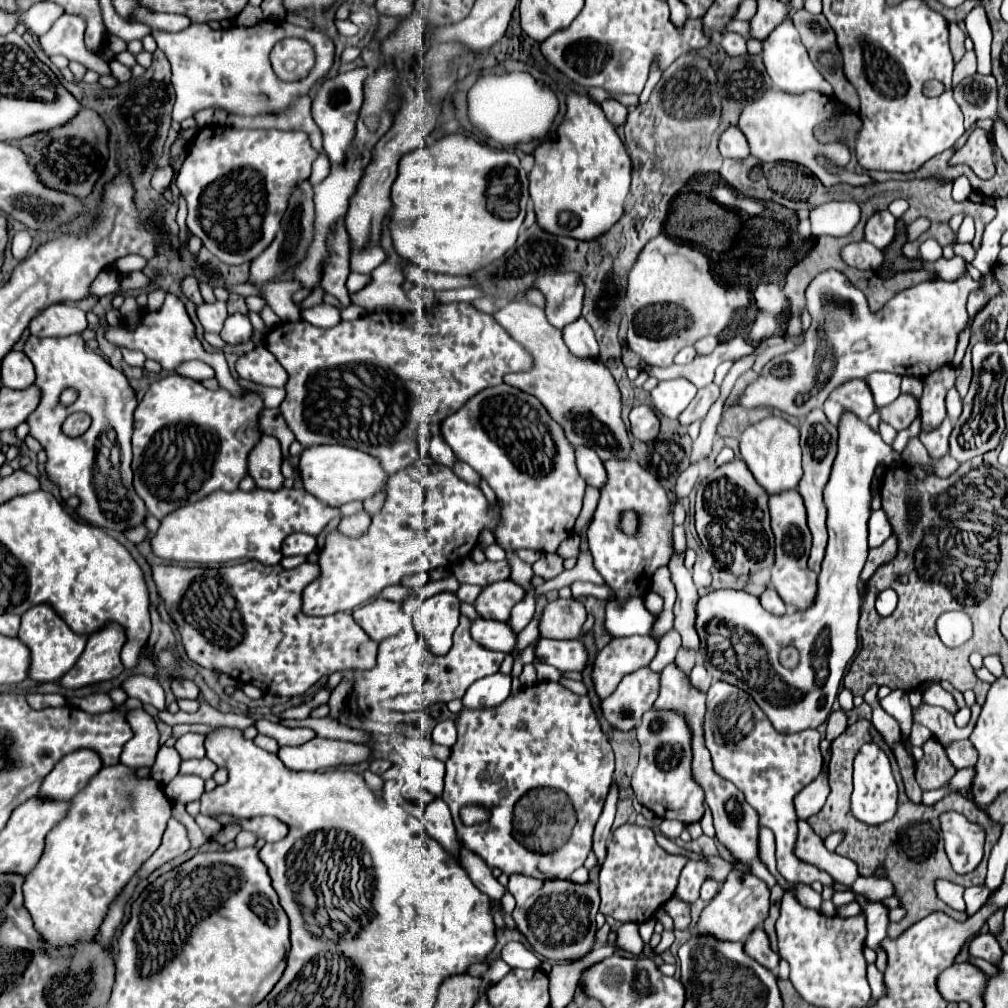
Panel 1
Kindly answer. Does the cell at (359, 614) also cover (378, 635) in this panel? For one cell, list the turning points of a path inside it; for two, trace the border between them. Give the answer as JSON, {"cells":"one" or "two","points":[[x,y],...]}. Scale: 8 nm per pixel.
{"cells":"one","points":[[366,619],[375,635]]}

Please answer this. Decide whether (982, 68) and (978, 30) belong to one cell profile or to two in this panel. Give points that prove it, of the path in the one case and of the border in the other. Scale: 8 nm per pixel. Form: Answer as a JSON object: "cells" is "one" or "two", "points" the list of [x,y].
{"cells":"one","points":[[983,49]]}

